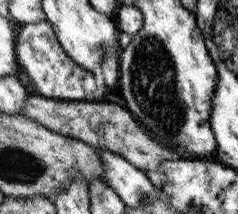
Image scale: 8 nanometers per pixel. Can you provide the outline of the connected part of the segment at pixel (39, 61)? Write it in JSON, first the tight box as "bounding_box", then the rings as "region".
{"bounding_box":[17,20,108,102],"region":[[[48,20],[21,24],[17,41],[17,60],[22,71],[32,80],[38,94],[49,99],[60,101],[90,101],[100,102],[108,94],[106,84],[98,90],[93,73],[82,69],[82,66],[70,59],[66,50],[62,49],[61,42],[57,40],[53,25]]]}

